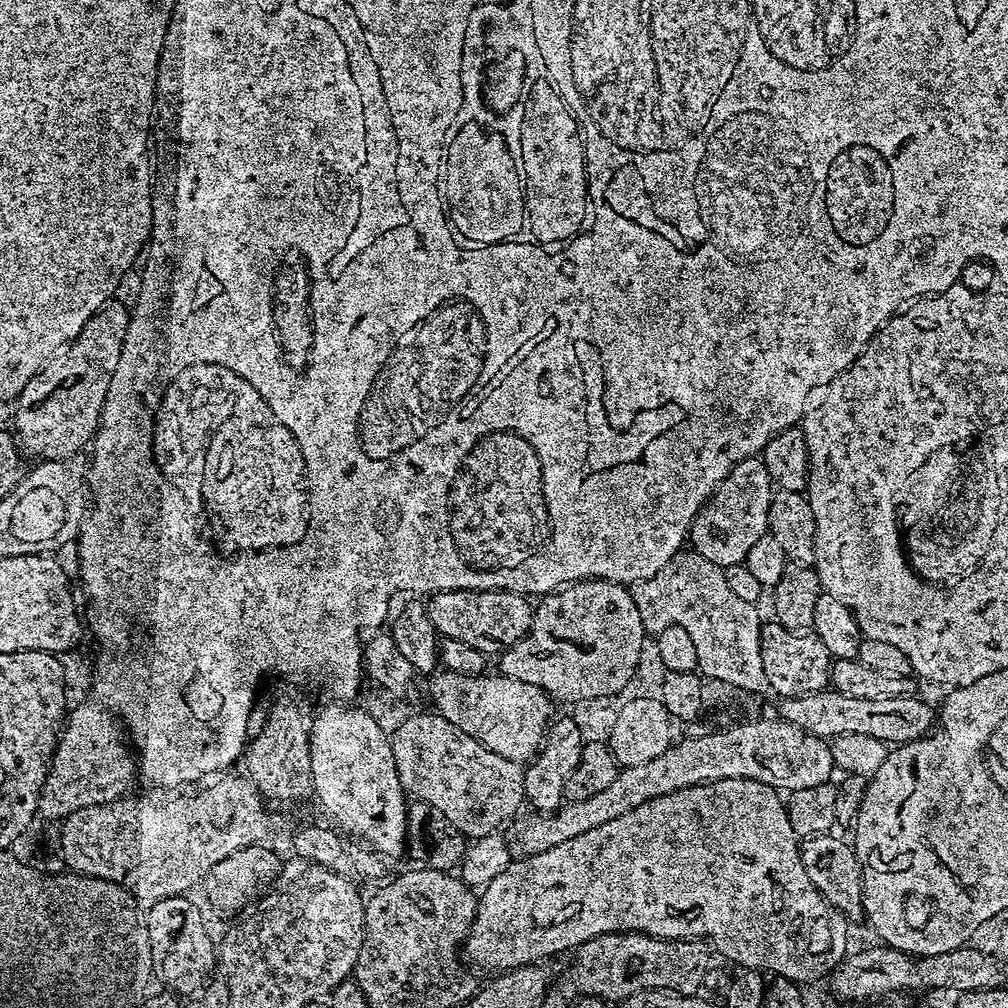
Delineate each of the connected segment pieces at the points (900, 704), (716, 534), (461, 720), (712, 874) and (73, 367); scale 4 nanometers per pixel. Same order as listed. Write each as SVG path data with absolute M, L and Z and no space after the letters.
M831 690L806 694L798 698L784 698L779 701L779 719L798 726L806 734L832 741L842 734L866 734L869 738L878 738L889 746L899 746L914 742L920 736L926 736L934 728L934 708L915 695L885 698L884 700L867 698L846 698Z
M749 458L737 462L712 489L692 519L690 544L696 547L693 548L695 555L714 562L722 569L743 564L754 542L769 535L768 515L773 491L774 485L763 459Z
M440 670L431 677L432 685L428 692L436 703L435 711L447 722L458 726L463 733L476 739L494 754L500 754L502 758L509 759L518 765L531 762L536 759L548 734L548 725L554 719L552 697L545 694L542 689L530 686L528 682L518 682L514 678L506 678L499 674L483 674L479 676L463 676L447 670Z
M728 778L719 780L713 784L699 784L698 786L690 786L683 788L677 792L671 792L665 796L654 798L650 802L646 802L642 806L638 806L634 810L627 812L622 818L616 818L614 822L606 822L606 826L598 826L598 830L590 830L587 834L582 834L578 838L574 838L570 842L564 842L562 846L556 846L554 850L548 850L537 856L528 856L525 864L517 863L515 867L504 873L504 875L494 878L494 882L483 889L482 895L478 900L478 911L476 913L476 921L472 924L472 935L466 941L466 948L472 951L472 956L484 968L506 968L504 970L519 970L528 965L539 965L547 956L556 956L559 952L571 953L573 950L579 949L580 945L590 942L595 936L604 936L607 932L638 932L646 936L654 936L657 940L703 940L707 942L713 949L716 948L728 960L733 960L739 967L744 970L763 970L765 973L776 972L777 977L794 980L797 982L805 982L804 980L820 980L831 977L832 971L835 970L845 956L849 955L848 948L848 927L849 921L841 914L839 910L832 905L826 897L814 886L814 882L810 882L810 878L806 874L806 870L802 866L802 858L800 857L800 844L798 837L794 834L794 830L790 826L790 818L788 810L783 799L779 800L777 793L769 788L767 784L758 782L757 780L743 780L742 778Z
M108 302L104 307L99 308L90 318L90 322L86 322L86 326L82 326L78 338L53 354L41 366L38 374L34 374L34 378L30 378L30 382L26 382L26 386L20 392L18 403L15 405L17 408L14 436L19 447L29 457L31 457L30 455L36 456L37 461L42 461L80 456L83 453L83 448L85 447L85 451L93 443L100 426L100 415L106 402L106 390L110 390L110 378L118 366L118 354L122 354L122 342L126 338L128 329L129 309L116 303Z

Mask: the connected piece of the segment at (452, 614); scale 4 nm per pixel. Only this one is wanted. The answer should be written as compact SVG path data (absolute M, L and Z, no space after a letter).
M437 592L427 601L430 622L443 639L458 639L483 654L499 654L514 646L532 625L534 604L519 592Z

